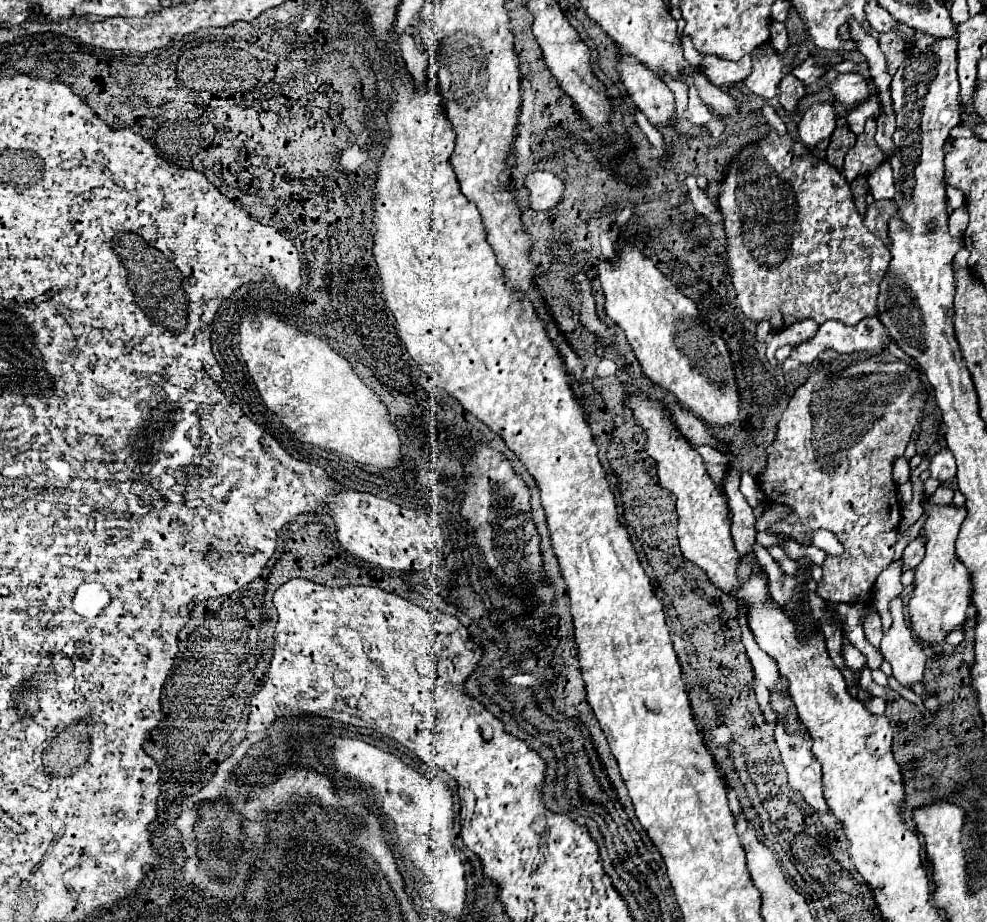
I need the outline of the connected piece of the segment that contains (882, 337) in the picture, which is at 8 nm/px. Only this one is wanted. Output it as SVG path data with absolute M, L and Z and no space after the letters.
M878 316L864 318L856 326L844 326L838 320L828 320L818 328L812 340L802 342L792 350L792 358L802 364L810 364L824 350L836 350L838 354L872 352L888 348L890 342L892 338L886 334Z

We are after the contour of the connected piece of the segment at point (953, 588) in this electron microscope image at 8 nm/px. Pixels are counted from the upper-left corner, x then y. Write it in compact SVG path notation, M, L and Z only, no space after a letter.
M922 502L922 506L928 514L928 520L922 530L922 536L926 538L926 556L916 568L916 576L914 576L916 590L910 598L908 610L910 610L910 622L912 622L914 634L926 642L938 644L936 654L940 654L944 636L960 628L970 614L970 578L966 574L968 570L962 566L962 562L956 558L956 552L954 552L954 542L956 542L960 524L964 522L966 510L954 508L952 504L932 506Z

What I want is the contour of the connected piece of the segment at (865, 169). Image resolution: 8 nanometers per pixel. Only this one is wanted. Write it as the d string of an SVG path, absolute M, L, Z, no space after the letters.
M870 118L866 122L864 132L856 138L854 148L844 158L842 176L848 182L852 182L858 174L870 176L884 162L884 152L878 150L876 142L874 142L874 134L876 134L876 120Z

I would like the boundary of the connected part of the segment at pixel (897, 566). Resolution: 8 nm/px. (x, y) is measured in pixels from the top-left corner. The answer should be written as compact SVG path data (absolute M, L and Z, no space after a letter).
M902 558L900 560L894 560L888 570L884 570L876 584L874 584L874 606L878 608L880 612L880 618L882 618L882 632L886 632L892 624L892 616L888 612L888 602L896 596L900 596L900 592L904 590L902 586Z

